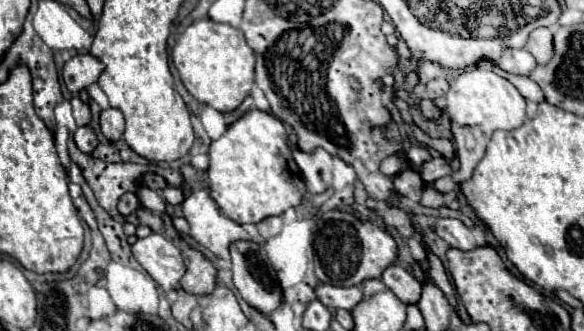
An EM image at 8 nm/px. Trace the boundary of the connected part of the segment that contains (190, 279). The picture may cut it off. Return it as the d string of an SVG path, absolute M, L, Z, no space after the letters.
M184 249L182 251L184 263L186 263L186 273L182 277L182 289L186 293L194 295L204 295L212 293L216 287L216 267L212 261L208 261L198 249Z

